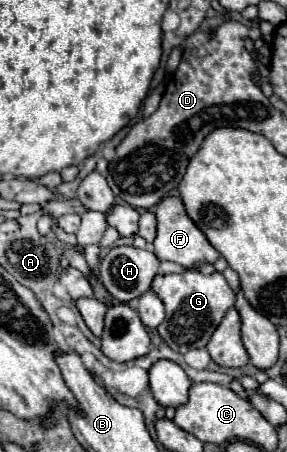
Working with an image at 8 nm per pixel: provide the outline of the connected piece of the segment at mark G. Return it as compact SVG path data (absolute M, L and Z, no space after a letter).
M186 270L184 274L156 274L150 288L156 290L156 296L166 308L166 318L158 326L158 334L174 352L182 354L190 348L204 348L226 310L236 302L234 290L220 272L212 272L208 276L192 270Z

